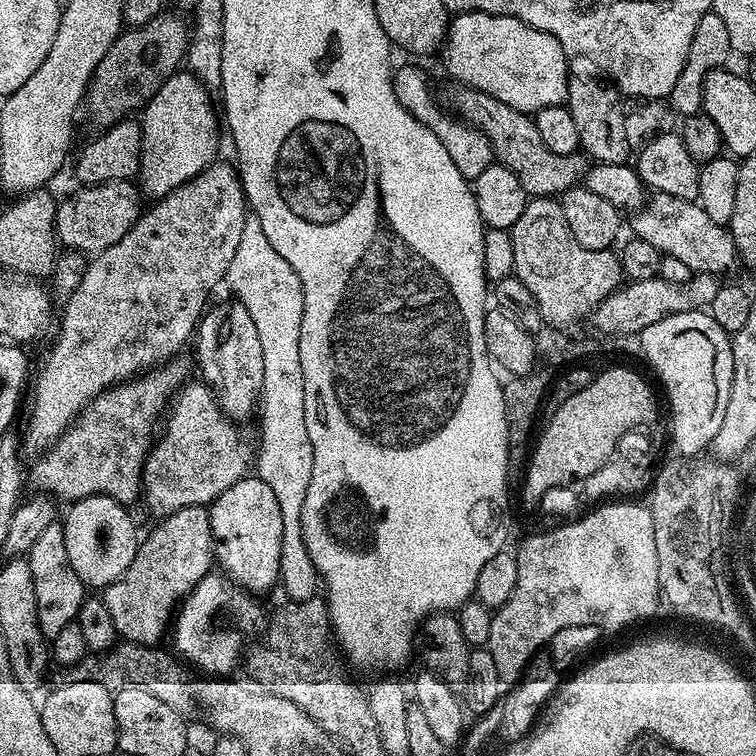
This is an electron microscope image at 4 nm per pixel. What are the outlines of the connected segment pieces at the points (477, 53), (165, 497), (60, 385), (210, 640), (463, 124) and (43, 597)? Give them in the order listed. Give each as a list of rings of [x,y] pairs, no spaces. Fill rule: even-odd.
[[[485,12],[455,13],[442,41],[443,52],[444,68],[460,86],[472,88],[482,94],[490,94],[490,98],[498,98],[498,102],[506,102],[506,106],[514,106],[514,110],[519,112],[534,114],[546,106],[558,106],[567,101],[570,71],[568,72],[569,57],[564,47],[560,45],[558,38],[542,30],[534,30],[534,26],[518,18]]]
[[[187,381],[169,404],[161,430],[144,461],[141,489],[149,513],[163,518],[182,506],[209,505],[234,482],[243,480],[256,452],[239,428],[221,410],[215,392],[207,384]]]
[[[220,163],[209,164],[190,182],[178,186],[168,196],[159,197],[153,203],[156,205],[136,219],[134,227],[122,234],[114,246],[95,253],[89,264],[87,261],[78,286],[71,289],[72,297],[64,308],[60,337],[53,342],[30,388],[32,413],[22,431],[25,453],[47,452],[52,441],[67,430],[99,392],[173,359],[179,353],[176,351],[193,339],[200,317],[213,299],[212,291],[227,277],[230,261],[242,238],[242,226],[250,212],[239,171],[231,163]]]
[[[209,574],[202,578],[202,582],[198,582],[192,592],[181,600],[175,613],[174,627],[170,632],[175,655],[189,665],[192,663],[194,667],[201,668],[204,671],[201,673],[216,678],[235,673],[232,671],[238,668],[246,648],[244,639],[252,635],[255,637],[266,620],[266,612],[264,616],[255,598],[251,591],[241,588],[223,574]]]
[[[404,64],[401,68],[399,65],[393,71],[392,81],[394,94],[398,94],[398,102],[402,102],[404,109],[414,114],[418,122],[434,130],[438,142],[442,142],[442,146],[446,146],[446,150],[450,153],[450,158],[454,158],[454,166],[458,166],[458,174],[462,174],[470,182],[475,182],[478,174],[482,174],[482,170],[486,170],[494,163],[492,147],[486,134],[482,134],[482,130],[478,130],[467,120],[457,118],[451,111],[448,113],[440,109],[440,104],[432,93],[432,84],[428,81],[427,74],[418,65]]]
[[[59,523],[46,526],[38,542],[26,554],[30,574],[34,574],[34,594],[38,606],[38,622],[40,631],[50,638],[63,630],[66,625],[75,621],[78,610],[86,599],[86,586],[74,574],[74,566],[70,566],[70,557],[66,554],[66,538],[64,529]],[[85,592],[85,593],[84,593]]]

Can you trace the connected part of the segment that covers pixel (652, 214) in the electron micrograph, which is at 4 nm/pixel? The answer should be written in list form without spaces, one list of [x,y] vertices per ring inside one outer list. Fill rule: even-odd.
[[[652,192],[645,199],[643,207],[631,213],[632,232],[635,239],[650,242],[654,250],[664,256],[678,258],[686,262],[693,274],[728,272],[738,264],[736,247],[731,231],[725,225],[713,222],[706,215],[706,210],[695,200],[674,198],[670,194]]]

